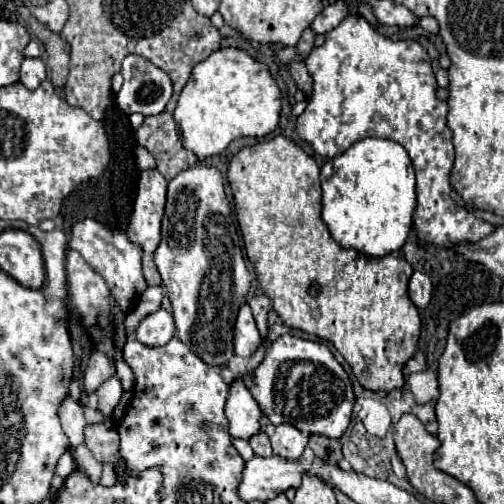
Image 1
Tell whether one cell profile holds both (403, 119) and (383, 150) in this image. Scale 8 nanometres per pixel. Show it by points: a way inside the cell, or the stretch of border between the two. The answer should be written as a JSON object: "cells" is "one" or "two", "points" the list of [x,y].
{"cells":"two","points":[[326,160],[339,157],[350,149],[354,143],[367,138],[389,139],[402,145],[412,160],[416,174],[417,207],[413,224]]}

